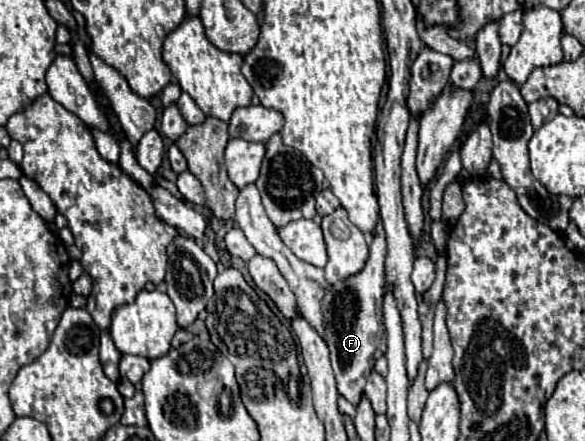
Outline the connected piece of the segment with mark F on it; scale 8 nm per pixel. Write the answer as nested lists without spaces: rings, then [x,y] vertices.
[[[378,221],[376,231],[374,231],[374,237],[372,237],[372,243],[370,243],[370,257],[368,257],[364,269],[362,269],[360,273],[356,273],[356,275],[350,275],[350,277],[344,279],[344,281],[338,281],[338,283],[330,285],[330,287],[326,289],[326,295],[322,297],[322,323],[324,323],[326,345],[328,345],[328,351],[330,351],[330,361],[332,361],[332,369],[334,369],[334,377],[336,377],[336,387],[338,387],[338,393],[340,393],[344,399],[348,399],[354,407],[358,407],[358,403],[360,403],[360,399],[362,399],[362,395],[364,395],[362,387],[366,387],[366,375],[370,375],[370,371],[372,371],[376,359],[386,353],[386,329],[384,329],[384,317],[382,317],[382,295],[384,295],[384,283],[386,283],[386,281],[384,281],[384,259],[386,259],[386,235],[384,235],[382,221]]]

